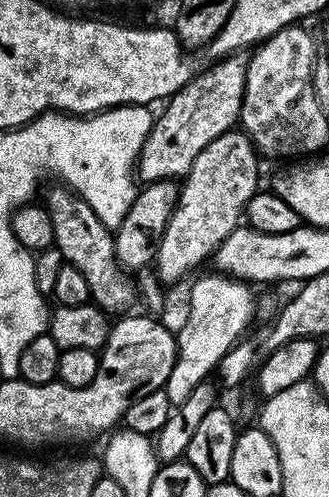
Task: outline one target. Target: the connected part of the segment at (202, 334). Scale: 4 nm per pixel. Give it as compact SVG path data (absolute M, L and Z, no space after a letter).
M210 274L204 280L195 280L192 283L192 305L190 307L189 320L185 328L178 334L178 356L172 373L169 374L166 386L166 394L173 406L181 405L189 394L193 394L195 387L204 383L216 371L223 356L244 335L242 333L251 324L251 319L257 316L257 296L254 296L252 285L242 280L232 280L231 277L222 274Z

